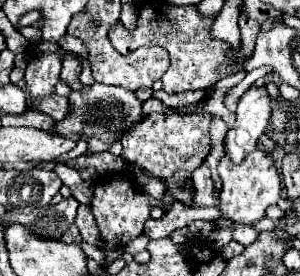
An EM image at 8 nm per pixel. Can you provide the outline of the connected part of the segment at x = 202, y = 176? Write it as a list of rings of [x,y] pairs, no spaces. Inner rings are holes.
[[[202,164],[198,170],[192,172],[192,182],[194,182],[194,208],[206,208],[206,206],[216,206],[218,198],[216,198],[216,188],[214,182],[210,178],[210,170]]]

